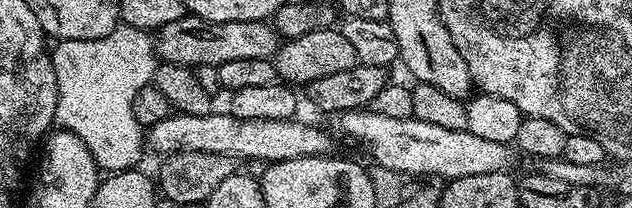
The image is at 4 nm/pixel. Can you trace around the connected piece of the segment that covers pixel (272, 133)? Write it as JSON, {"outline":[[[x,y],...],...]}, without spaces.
{"outline":[[[214,110],[206,116],[170,114],[163,118],[163,122],[148,125],[147,144],[161,152],[162,157],[172,152],[202,152],[231,156],[241,162],[265,160],[266,165],[283,162],[287,158],[327,156],[334,151],[334,137],[328,131],[325,133],[311,124],[300,124],[299,121],[297,118],[279,122],[267,122],[261,118],[235,118],[225,110]]]}

